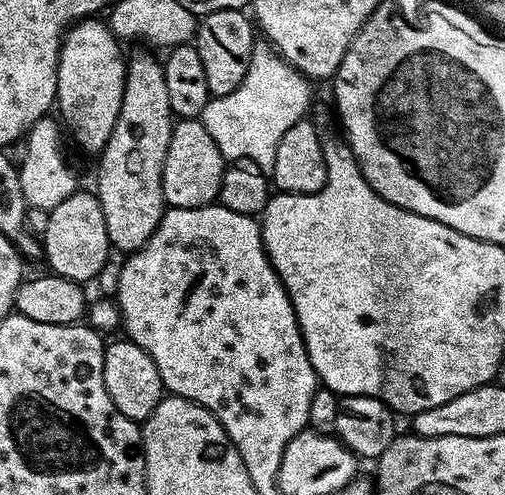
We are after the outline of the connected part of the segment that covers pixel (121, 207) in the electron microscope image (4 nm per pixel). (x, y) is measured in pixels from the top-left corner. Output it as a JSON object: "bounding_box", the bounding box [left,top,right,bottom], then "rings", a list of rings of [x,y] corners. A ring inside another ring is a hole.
{"bounding_box":[93,52,173,254],"rings":[[[139,52],[132,60],[130,58],[126,61],[124,96],[121,102],[120,114],[117,116],[116,125],[113,126],[108,144],[105,145],[102,152],[97,156],[97,161],[99,161],[99,173],[96,174],[95,185],[93,185],[93,191],[101,202],[101,214],[105,214],[105,234],[109,234],[109,242],[116,253],[123,252],[122,254],[130,254],[136,252],[141,246],[145,246],[145,242],[149,242],[149,238],[154,234],[157,230],[157,226],[161,222],[165,211],[165,201],[163,198],[163,163],[165,162],[165,154],[169,150],[169,138],[171,137],[172,127],[173,113],[169,106],[169,89],[165,86],[165,70],[163,69],[160,57],[150,56],[147,52]]]}

